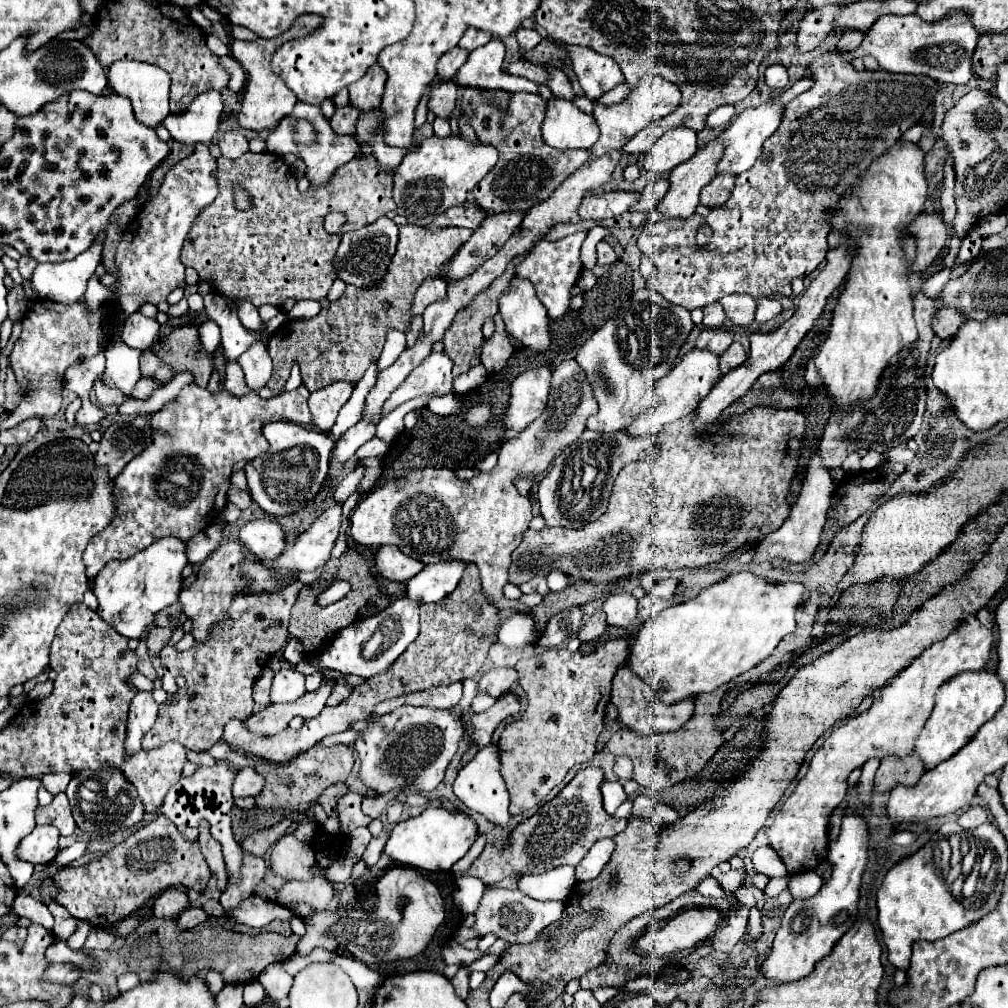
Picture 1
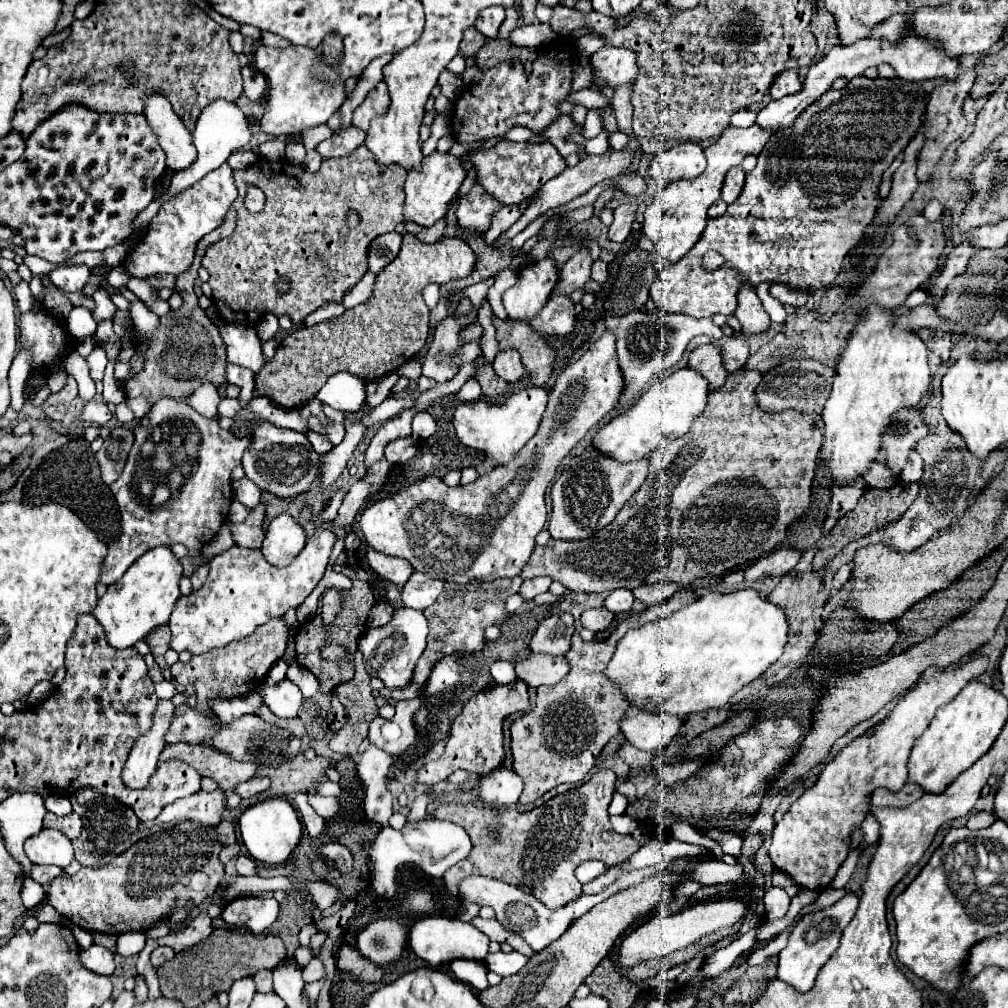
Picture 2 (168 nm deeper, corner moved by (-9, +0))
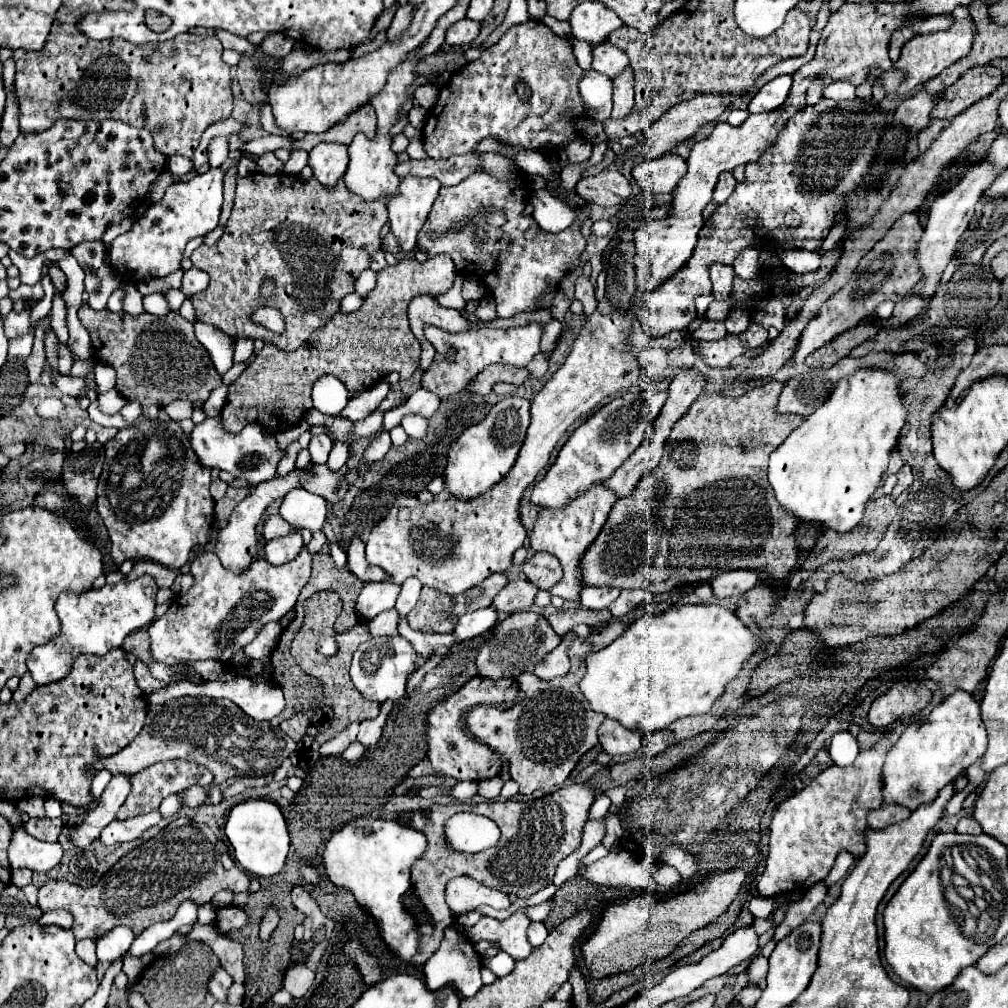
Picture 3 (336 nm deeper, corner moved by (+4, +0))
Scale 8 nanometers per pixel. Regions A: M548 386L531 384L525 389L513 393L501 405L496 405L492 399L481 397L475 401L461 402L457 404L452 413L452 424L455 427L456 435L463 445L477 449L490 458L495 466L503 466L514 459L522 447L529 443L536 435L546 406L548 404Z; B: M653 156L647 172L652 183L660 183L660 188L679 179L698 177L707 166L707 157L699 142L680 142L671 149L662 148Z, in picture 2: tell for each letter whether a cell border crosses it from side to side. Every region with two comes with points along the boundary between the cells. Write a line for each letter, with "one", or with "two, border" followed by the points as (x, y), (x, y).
A: one
B: one

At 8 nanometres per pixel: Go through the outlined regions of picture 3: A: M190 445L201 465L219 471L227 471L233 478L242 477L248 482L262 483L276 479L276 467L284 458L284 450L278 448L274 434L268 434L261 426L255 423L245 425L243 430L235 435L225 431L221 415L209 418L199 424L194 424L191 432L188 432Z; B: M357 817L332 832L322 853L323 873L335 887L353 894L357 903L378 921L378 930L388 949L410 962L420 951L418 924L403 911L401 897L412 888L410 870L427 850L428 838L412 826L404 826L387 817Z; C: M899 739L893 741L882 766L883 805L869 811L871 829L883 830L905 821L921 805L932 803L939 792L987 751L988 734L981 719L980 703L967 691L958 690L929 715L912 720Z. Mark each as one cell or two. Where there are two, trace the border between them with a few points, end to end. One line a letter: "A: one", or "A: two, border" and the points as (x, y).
A: one
B: one
C: two, border (884, 804), (901, 804), (911, 811)

